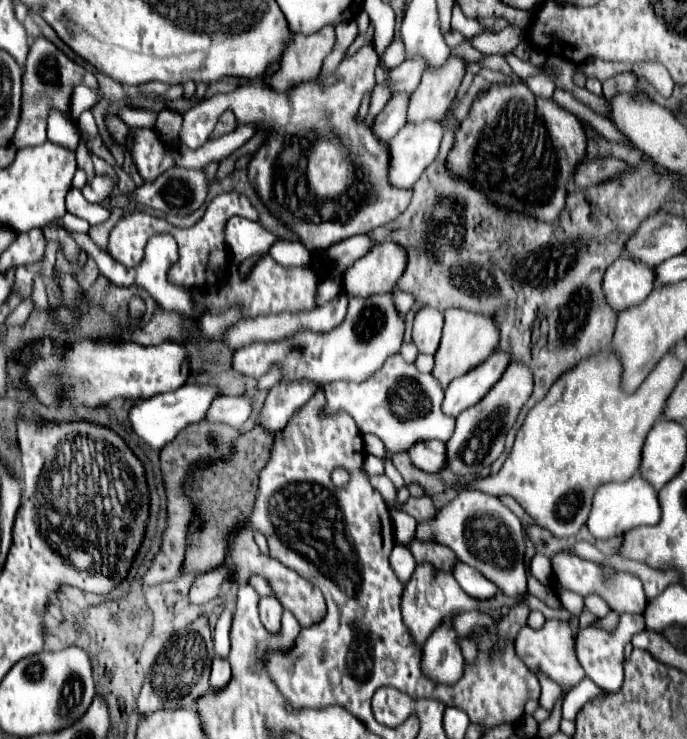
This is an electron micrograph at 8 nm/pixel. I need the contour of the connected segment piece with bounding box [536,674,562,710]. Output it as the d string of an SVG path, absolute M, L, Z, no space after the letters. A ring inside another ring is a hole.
M536 674L538 676L538 682L542 686L542 696L540 696L540 706L546 708L546 710L552 710L556 698L560 696L562 688L554 682L554 680L548 680L546 674Z

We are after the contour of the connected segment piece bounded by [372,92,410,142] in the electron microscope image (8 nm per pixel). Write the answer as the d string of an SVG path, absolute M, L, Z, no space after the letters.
M406 92L404 94L398 94L376 116L372 128L376 130L376 136L380 136L380 140L384 140L384 142L392 140L392 136L396 136L396 132L406 124L408 100L410 100L410 94L406 94Z

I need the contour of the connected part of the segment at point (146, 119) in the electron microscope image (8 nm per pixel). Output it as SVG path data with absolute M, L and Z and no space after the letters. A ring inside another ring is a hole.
M126 106L126 110L120 110L118 116L130 128L154 128L154 124L156 124L156 112L154 110Z

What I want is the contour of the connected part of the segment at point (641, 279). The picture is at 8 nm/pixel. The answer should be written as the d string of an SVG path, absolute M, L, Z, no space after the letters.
M632 256L616 260L604 276L604 294L616 312L640 304L654 288L656 268Z

